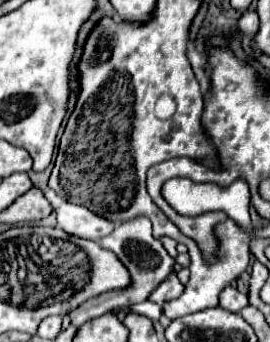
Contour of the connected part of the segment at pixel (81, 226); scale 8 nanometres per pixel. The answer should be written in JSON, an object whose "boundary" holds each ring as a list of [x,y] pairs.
{"boundary":[[[67,201],[55,213],[57,213],[59,227],[69,235],[75,235],[81,239],[99,241],[115,229],[115,225],[109,219],[103,219],[91,213],[87,207],[79,207]]]}

